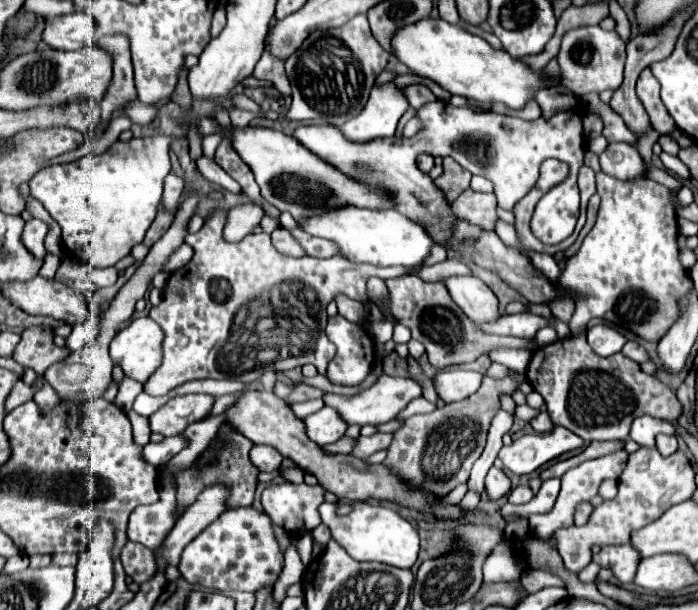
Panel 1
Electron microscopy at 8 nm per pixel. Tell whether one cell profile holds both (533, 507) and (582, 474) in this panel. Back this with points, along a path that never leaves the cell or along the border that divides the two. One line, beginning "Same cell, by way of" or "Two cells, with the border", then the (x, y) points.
Two cells, with the border (528, 516), (550, 512), (562, 488), (561, 479)

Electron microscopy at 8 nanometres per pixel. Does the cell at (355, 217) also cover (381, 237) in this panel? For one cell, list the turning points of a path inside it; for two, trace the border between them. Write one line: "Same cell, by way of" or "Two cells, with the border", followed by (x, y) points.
Same cell, by way of (366, 232)

